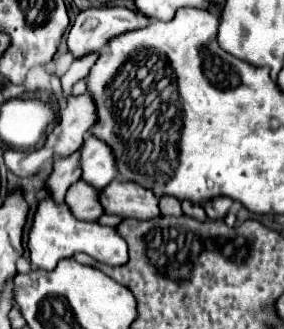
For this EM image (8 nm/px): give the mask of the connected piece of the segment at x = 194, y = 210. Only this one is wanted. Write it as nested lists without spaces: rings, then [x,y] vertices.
[[[183,201],[183,213],[189,215],[189,217],[195,217],[197,221],[205,221],[207,215],[205,215],[205,209],[199,205],[199,203],[193,203],[193,201]]]

